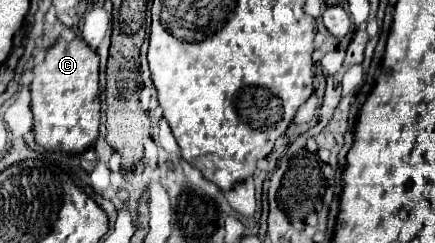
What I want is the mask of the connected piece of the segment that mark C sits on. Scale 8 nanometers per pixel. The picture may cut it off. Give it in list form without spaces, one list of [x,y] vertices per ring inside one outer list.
[[[82,38],[72,42],[58,40],[48,52],[42,64],[34,66],[32,114],[34,136],[40,146],[54,152],[84,152],[98,138],[100,124],[100,100],[98,100],[98,54],[92,52]]]

